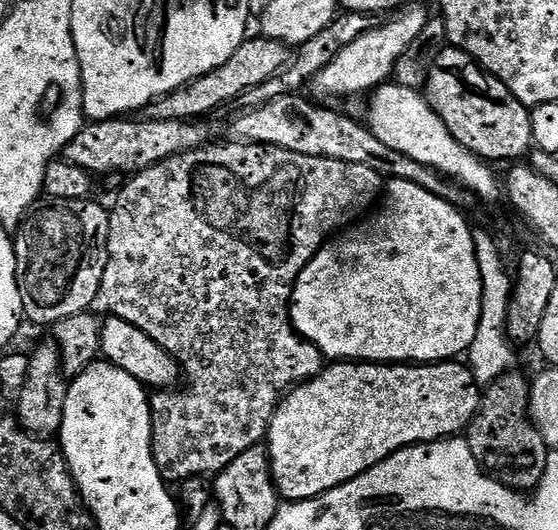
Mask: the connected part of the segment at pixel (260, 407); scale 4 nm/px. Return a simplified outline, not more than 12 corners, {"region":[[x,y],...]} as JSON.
{"region":[[172,155],[109,210],[101,300],[178,360],[162,480],[267,440],[322,353],[300,271],[369,214],[360,163]]}

